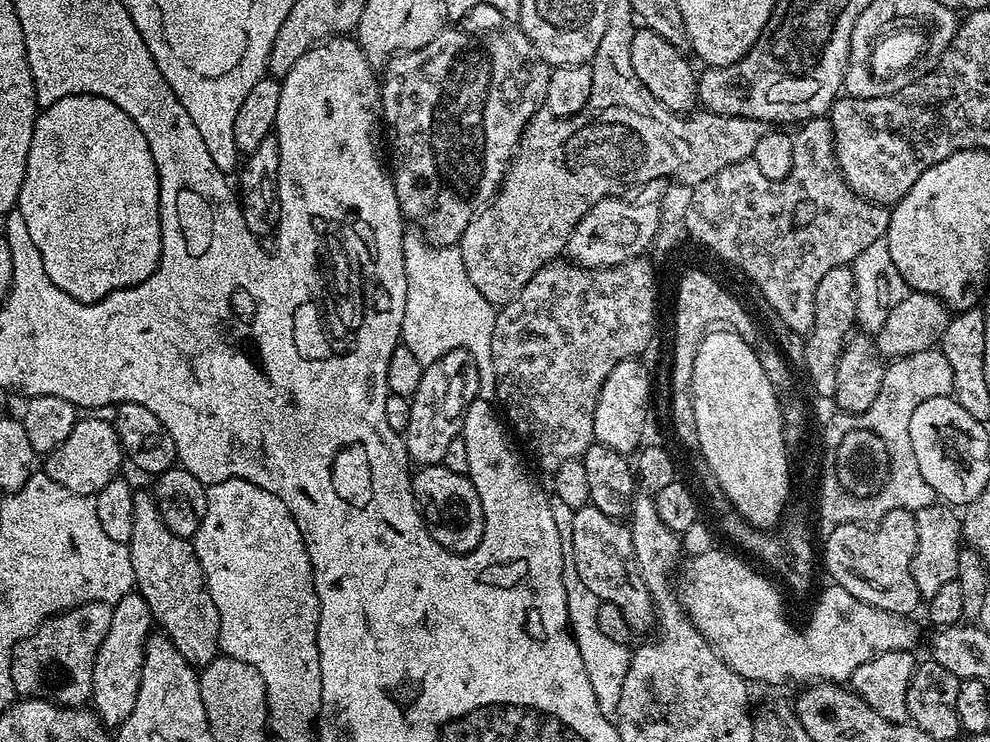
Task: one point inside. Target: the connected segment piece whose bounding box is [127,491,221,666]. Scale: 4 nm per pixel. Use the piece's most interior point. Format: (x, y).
(167, 572)

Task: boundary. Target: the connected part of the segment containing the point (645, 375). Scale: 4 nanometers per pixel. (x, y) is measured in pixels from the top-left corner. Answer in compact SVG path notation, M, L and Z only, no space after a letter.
M633 358L618 362L618 366L610 370L606 382L600 388L598 402L594 406L595 443L610 446L610 450L632 454L645 439L643 436L644 427L648 424L648 407L654 404L654 376L651 371L648 373L642 361Z

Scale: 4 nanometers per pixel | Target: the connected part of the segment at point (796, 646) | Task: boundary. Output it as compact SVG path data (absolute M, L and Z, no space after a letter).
M713 546L706 554L688 556L687 559L679 565L678 575L674 580L674 591L676 599L680 601L680 605L684 608L684 613L691 618L692 625L708 639L708 643L711 644L712 647L715 648L716 653L724 659L726 666L730 666L730 670L734 670L744 680L749 682L755 682L755 680L757 680L760 684L788 684L793 680L794 683L800 684L799 686L807 685L809 682L848 682L851 681L854 670L858 670L858 666L870 662L875 656L881 656L887 652L907 652L915 649L915 644L920 640L920 628L915 624L915 619L907 616L899 616L893 612L887 612L881 608L870 606L866 602L854 598L854 594L842 590L842 586L838 586L834 583L829 583L827 585L828 588L821 590L820 597L817 598L816 605L813 606L812 613L808 616L808 621L806 621L801 628L795 628L795 626L788 621L787 614L784 613L784 604L780 601L779 594L776 593L775 586L777 587L777 585L773 583L767 575L764 577L762 573L755 572L755 570L751 568L753 565L749 563L747 559L741 558L739 555L736 556L731 556L728 552L719 552L719 547L716 546Z

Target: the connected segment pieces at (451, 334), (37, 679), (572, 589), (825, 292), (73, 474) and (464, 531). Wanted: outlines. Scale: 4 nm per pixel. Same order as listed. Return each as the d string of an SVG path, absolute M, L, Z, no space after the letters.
M408 230L404 233L404 261L406 262L406 314L402 318L400 338L403 347L414 353L414 358L425 366L434 363L442 354L450 354L450 350L464 348L474 357L480 375L481 400L496 400L496 375L492 365L492 335L497 309L482 294L478 294L478 286L470 282L470 274L466 274L466 266L462 262L462 254L456 246L430 246L424 239L423 232Z
M102 602L79 604L56 616L49 616L26 638L22 638L12 651L10 674L21 697L49 700L69 708L85 707L92 699L94 662L106 630L110 630L112 605Z
M551 497L554 510L554 522L558 522L558 538L562 538L562 586L566 586L566 610L568 611L568 627L572 637L576 639L578 654L582 654L582 662L586 665L586 674L590 678L590 686L594 686L594 698L598 698L598 710L606 714L606 718L615 721L618 714L618 698L622 698L622 682L626 682L626 670L630 666L632 652L628 644L619 644L606 638L598 627L598 606L600 599L582 582L578 574L578 566L574 562L574 542L572 541L573 508L566 506L562 498Z
M845 266L830 270L822 277L822 282L818 282L818 290L814 294L814 326L812 331L807 333L805 340L808 341L804 344L804 368L808 371L808 376L812 379L812 388L818 395L835 397L840 355L856 327L856 287L851 267Z
M88 414L85 418L77 419L74 430L70 430L70 438L62 442L53 452L47 453L42 460L42 470L58 486L66 486L74 494L95 497L110 481L121 475L120 460L125 459L124 451L120 449L120 439L115 427L104 420L99 420L99 415Z
M425 464L417 472L420 473L412 476L412 493L434 542L451 552L473 552L482 542L484 515L472 481L462 474L454 474L454 470L446 470L443 464Z

